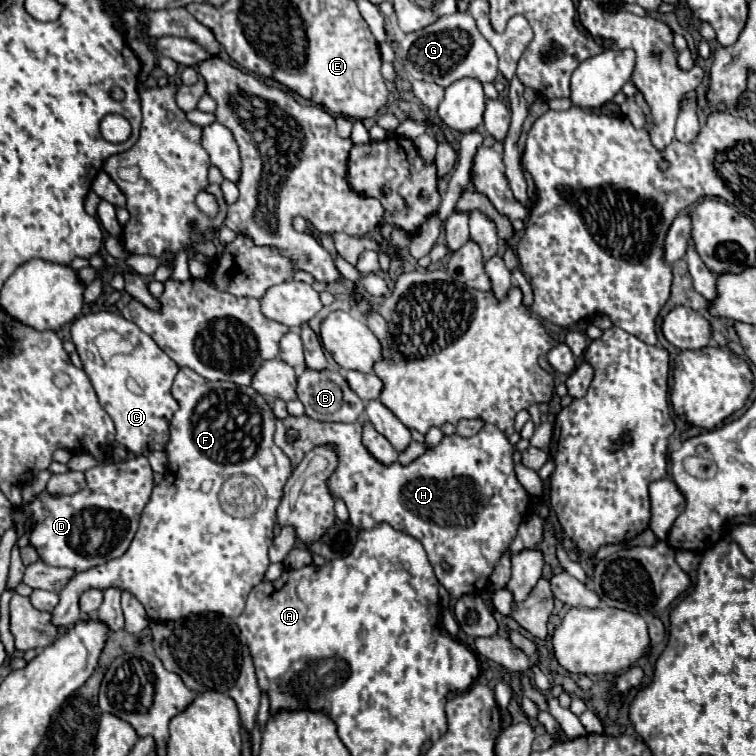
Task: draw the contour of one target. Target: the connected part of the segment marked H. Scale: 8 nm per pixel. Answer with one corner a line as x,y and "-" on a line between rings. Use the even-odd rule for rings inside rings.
287,416
285,420
277,420
275,444
289,456
293,466
297,466
299,460
303,460
305,452
309,452
315,446
327,446
327,444
335,446
339,466
335,474
329,478
329,490
335,498
341,498
347,504
351,524
355,524
355,528
359,530
371,530
377,524
385,522
391,528
417,538
427,552
427,558
435,570
439,584
451,594
453,600
457,600
463,594
479,594
483,592
483,588
489,586
489,576
495,564
499,562
501,554
507,550
511,540
515,538
519,524
529,516
527,508
531,496
519,484
513,470
515,448
511,446
507,436
493,424
485,424
475,436
469,438
463,438
459,434
445,436
437,446
427,448
425,454
421,454
409,466
379,464
367,452
367,448
363,448
361,422
343,424
343,422
319,422
319,420
311,420
309,416
299,416
299,418
-
287,430
297,430
297,438
293,442
287,440
-
443,562
451,564
451,572
443,570
441,566

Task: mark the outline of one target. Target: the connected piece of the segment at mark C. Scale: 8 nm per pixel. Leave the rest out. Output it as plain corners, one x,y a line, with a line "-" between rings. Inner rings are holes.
109,310
91,312
91,314
83,314
83,316
75,318
73,326
71,326
71,340
83,362
83,370
89,376
89,380
97,392
99,404
105,408
105,412
115,422
115,430
117,430
115,440
133,454
165,450
165,446
169,442
169,424
173,418
173,410
179,408
177,400
171,394
171,384
179,372
179,366
143,330
141,330
141,356
135,356
131,352
131,354
113,356
105,362
95,346
95,338
101,332
105,332
107,328
115,330
119,336
131,340
131,344
135,344
135,350
137,350
139,326
135,322
125,320
121,314
115,314
-
129,378
133,378
141,386
143,394
135,394
129,388

